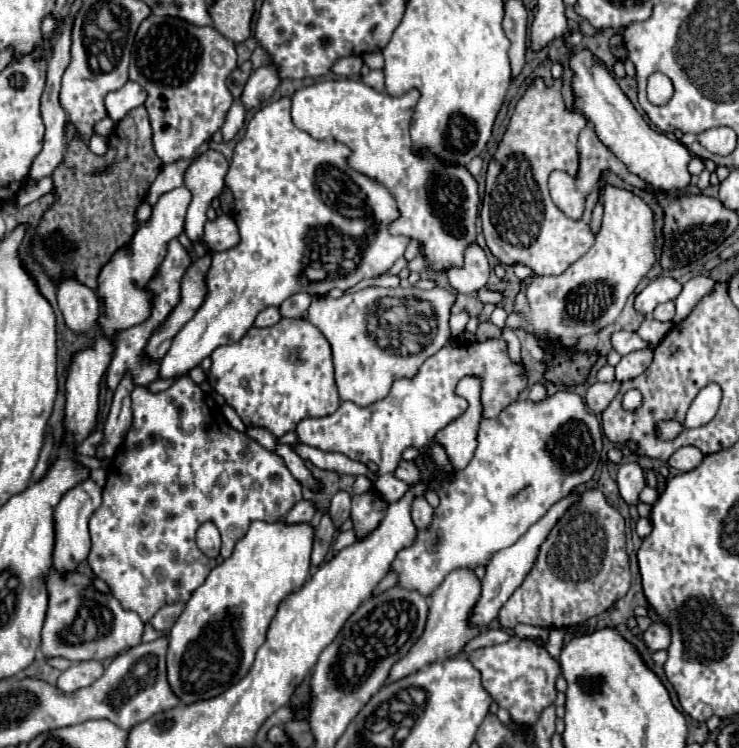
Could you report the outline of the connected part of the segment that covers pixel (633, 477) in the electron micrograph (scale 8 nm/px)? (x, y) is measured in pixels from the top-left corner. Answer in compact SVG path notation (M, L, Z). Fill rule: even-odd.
M622 463L620 469L618 469L616 481L618 481L618 487L620 487L622 499L628 505L638 503L638 493L646 485L646 481L644 481L644 469L638 463Z

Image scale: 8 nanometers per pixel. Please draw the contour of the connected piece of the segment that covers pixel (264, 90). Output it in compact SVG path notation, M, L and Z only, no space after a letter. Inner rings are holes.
M268 63L260 69L256 69L246 87L244 87L244 93L242 93L242 103L246 105L246 109L252 109L252 107L258 107L262 101L266 101L266 97L270 99L272 93L276 91L276 87L280 85L280 75L278 75L278 65L276 63Z

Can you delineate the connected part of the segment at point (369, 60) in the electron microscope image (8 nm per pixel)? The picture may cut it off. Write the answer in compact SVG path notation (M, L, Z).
M381 51L364 54L362 59L372 70L384 68L384 58Z

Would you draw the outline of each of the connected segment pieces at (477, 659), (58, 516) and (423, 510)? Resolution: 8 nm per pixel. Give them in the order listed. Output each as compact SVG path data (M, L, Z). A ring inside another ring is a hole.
M514 635L502 645L472 651L468 659L482 673L484 689L500 707L508 709L512 721L518 725L532 725L534 717L538 717L538 713L556 699L556 677L560 673L560 663L552 659L542 645Z
M86 477L76 487L68 489L60 503L54 507L54 553L52 561L58 571L70 571L76 569L80 561L88 557L90 551L90 533L88 533L88 519L92 517L94 509L98 509L102 501L102 489L92 481L92 477Z
M414 497L412 501L412 521L418 529L426 529L426 525L430 525L430 517L432 517L432 507L428 505L428 501L424 497Z

